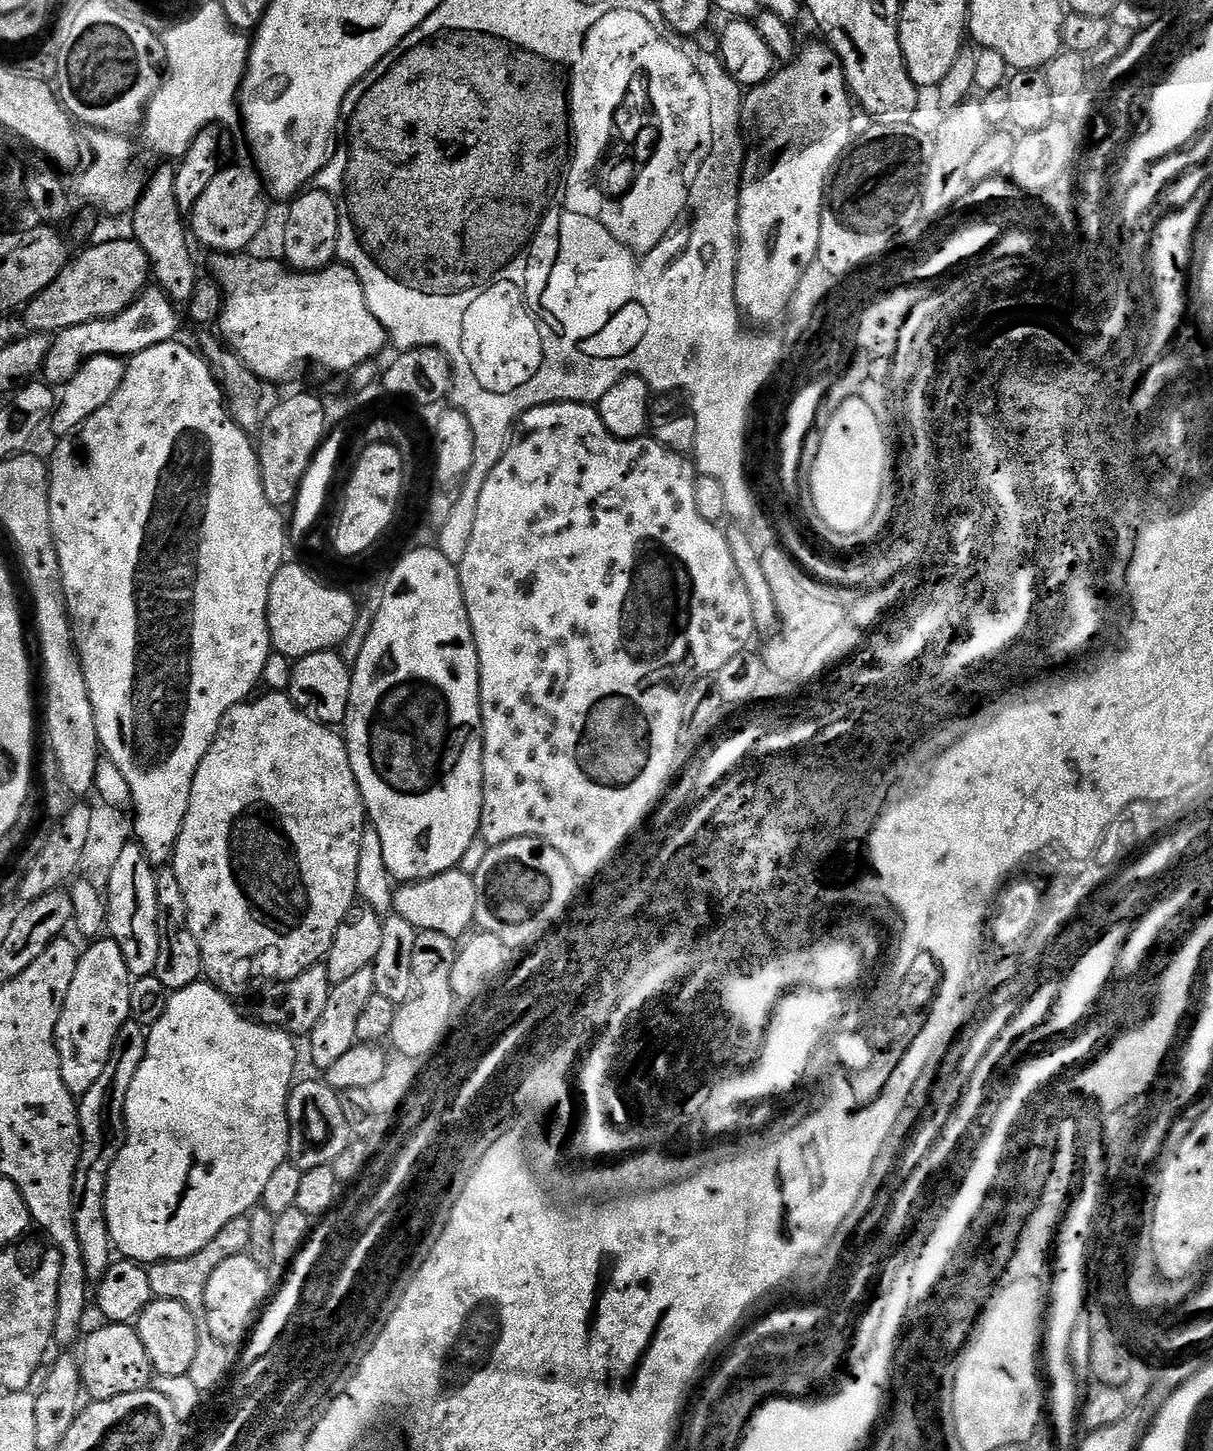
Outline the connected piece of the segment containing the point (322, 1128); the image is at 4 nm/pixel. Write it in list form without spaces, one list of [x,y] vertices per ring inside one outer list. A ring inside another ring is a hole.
[[[323,1079],[304,1080],[295,1085],[288,1093],[288,1160],[298,1166],[301,1172],[309,1172],[318,1166],[331,1164],[346,1150],[350,1143],[350,1133],[346,1126],[346,1118],[342,1115],[342,1105],[338,1102],[340,1094]]]

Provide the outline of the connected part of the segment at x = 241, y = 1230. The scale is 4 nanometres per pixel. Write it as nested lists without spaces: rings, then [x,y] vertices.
[[[248,1216],[233,1218],[232,1221],[226,1222],[226,1226],[222,1226],[222,1230],[218,1230],[218,1234],[214,1234],[214,1238],[210,1238],[210,1242],[206,1242],[206,1246],[202,1246],[202,1250],[198,1250],[198,1254],[190,1254],[186,1258],[177,1260],[160,1260],[156,1264],[147,1265],[153,1297],[182,1302],[182,1306],[186,1306],[186,1310],[190,1310],[190,1314],[194,1314],[196,1321],[203,1321],[206,1286],[209,1284],[214,1270],[218,1270],[218,1266],[222,1266],[222,1262],[226,1262],[226,1258],[245,1255],[249,1246],[250,1222]]]

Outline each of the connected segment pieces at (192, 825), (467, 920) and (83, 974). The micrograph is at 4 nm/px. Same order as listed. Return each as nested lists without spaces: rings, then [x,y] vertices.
[[[268,692],[261,700],[256,699],[234,705],[222,718],[218,734],[194,774],[190,806],[170,861],[170,871],[178,878],[178,886],[182,886],[182,898],[186,898],[188,929],[190,934],[194,934],[194,942],[198,942],[198,950],[202,954],[203,975],[207,983],[233,998],[239,998],[243,992],[259,984],[268,986],[273,982],[298,978],[298,974],[325,959],[335,932],[348,919],[358,900],[358,850],[366,827],[364,799],[350,766],[350,754],[343,735],[335,727],[320,724],[307,716],[285,693]]]
[[[459,870],[443,872],[425,880],[401,883],[392,897],[395,915],[406,918],[410,926],[421,932],[437,932],[453,938],[463,937],[469,931],[467,928],[471,929],[475,925],[477,906],[478,894],[472,876]]]
[[[100,938],[88,949],[80,952],[80,961],[74,970],[74,982],[70,982],[70,990],[66,994],[64,1004],[60,1008],[60,1017],[56,1023],[56,1049],[60,1055],[60,1069],[62,1082],[73,1098],[79,1098],[102,1078],[102,1070],[106,1070],[112,1063],[112,1047],[132,1015],[132,986],[134,978],[128,972],[126,958],[122,958],[122,950],[118,942],[110,938]]]

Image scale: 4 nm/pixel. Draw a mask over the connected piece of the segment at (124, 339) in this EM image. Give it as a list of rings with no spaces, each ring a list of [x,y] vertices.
[[[148,286],[134,302],[130,302],[130,306],[126,306],[126,310],[113,316],[64,328],[52,336],[50,354],[46,354],[46,362],[42,369],[43,379],[49,385],[63,386],[70,382],[74,373],[90,358],[95,356],[131,358],[142,354],[142,350],[150,350],[150,346],[162,346],[166,342],[176,340],[180,332],[180,316],[176,311],[177,305],[163,290]]]

